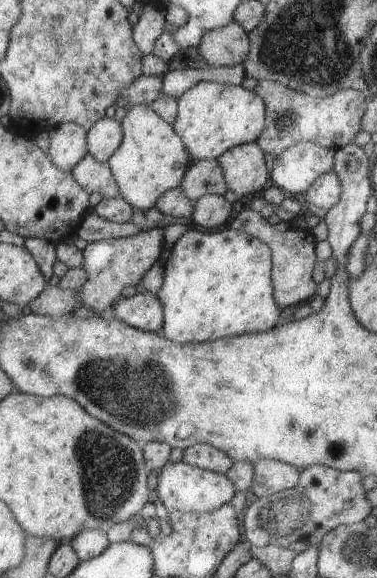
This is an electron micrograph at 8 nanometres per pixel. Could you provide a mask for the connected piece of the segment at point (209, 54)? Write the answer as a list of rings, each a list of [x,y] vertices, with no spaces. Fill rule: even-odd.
[[[231,20],[220,28],[213,28],[203,33],[197,47],[208,66],[231,67],[245,61],[250,43],[247,32],[235,20]]]

